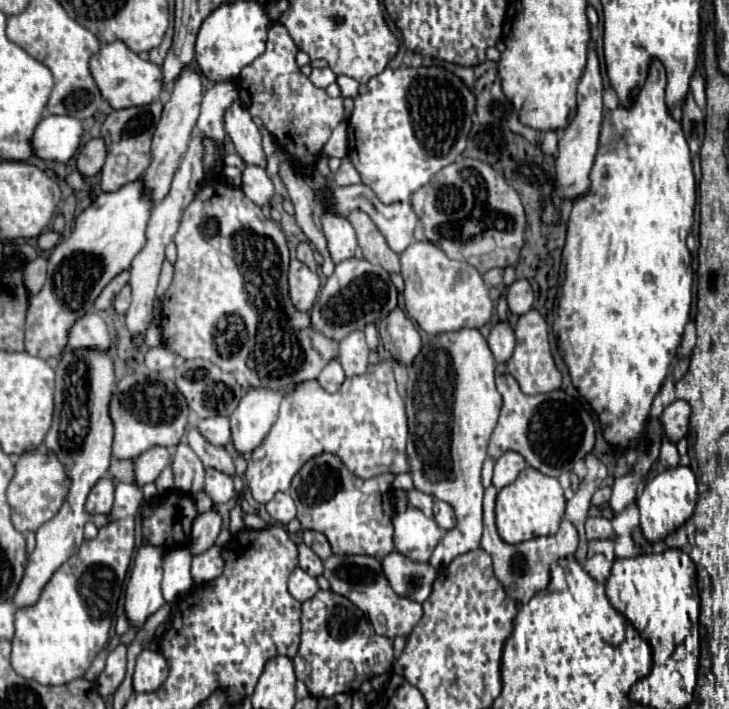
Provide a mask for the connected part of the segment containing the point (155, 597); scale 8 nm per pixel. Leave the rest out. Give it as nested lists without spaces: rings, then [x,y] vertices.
[[[141,545],[125,593],[125,615],[133,629],[141,629],[145,621],[165,605],[161,595],[161,563],[163,549]]]

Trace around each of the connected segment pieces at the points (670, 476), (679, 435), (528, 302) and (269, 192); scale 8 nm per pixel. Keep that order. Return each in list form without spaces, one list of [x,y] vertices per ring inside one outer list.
[[[679,465],[679,467],[667,469],[665,473],[651,477],[645,489],[641,491],[641,495],[637,497],[643,537],[649,543],[665,539],[669,533],[685,525],[685,521],[694,513],[695,503],[697,503],[697,477],[689,467]]]
[[[677,399],[675,403],[671,403],[663,409],[661,421],[665,427],[665,435],[671,439],[671,443],[677,443],[679,439],[683,439],[687,435],[689,415],[691,415],[691,407],[683,399]]]
[[[517,279],[507,293],[507,303],[511,313],[515,315],[523,315],[533,307],[533,291],[527,279]]]
[[[247,165],[243,169],[243,185],[241,185],[241,189],[259,207],[267,205],[275,195],[273,183],[271,183],[269,175],[265,173],[265,169],[263,167],[253,167],[253,165]]]

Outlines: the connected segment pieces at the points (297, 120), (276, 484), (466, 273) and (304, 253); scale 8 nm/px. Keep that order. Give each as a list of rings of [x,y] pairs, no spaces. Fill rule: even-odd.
[[[281,23],[273,25],[269,29],[265,53],[241,71],[237,89],[241,103],[245,103],[253,117],[263,121],[277,145],[283,147],[291,157],[297,157],[301,165],[313,165],[333,129],[343,121],[343,99],[329,97],[325,89],[317,89],[309,77],[301,75],[295,55],[297,47],[287,29]]]
[[[393,361],[369,365],[363,375],[347,377],[337,393],[321,389],[319,381],[303,381],[287,391],[279,417],[263,443],[249,455],[247,483],[253,499],[267,503],[277,491],[287,491],[291,479],[305,461],[321,453],[341,457],[343,465],[361,479],[371,479],[381,473],[407,473],[405,457],[407,443],[407,413],[403,399],[397,393],[393,377]]]
[[[411,243],[401,253],[401,275],[405,281],[405,313],[413,321],[417,321],[417,325],[425,333],[439,335],[463,327],[481,329],[485,323],[489,323],[493,303],[489,299],[489,289],[485,287],[481,273],[463,261],[449,259],[433,243]]]
[[[301,243],[301,245],[297,247],[297,259],[299,259],[301,263],[305,263],[309,269],[317,271],[317,263],[315,263],[315,259],[313,259],[313,249],[311,249],[307,243]]]

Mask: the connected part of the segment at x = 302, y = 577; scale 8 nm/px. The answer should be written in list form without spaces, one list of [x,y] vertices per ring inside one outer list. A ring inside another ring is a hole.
[[[297,567],[291,577],[289,577],[289,593],[297,599],[297,601],[307,601],[311,599],[315,593],[319,591],[319,585],[317,585],[317,579],[307,575],[301,567]]]

